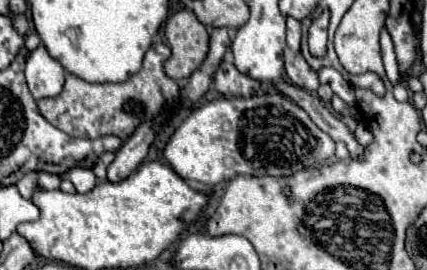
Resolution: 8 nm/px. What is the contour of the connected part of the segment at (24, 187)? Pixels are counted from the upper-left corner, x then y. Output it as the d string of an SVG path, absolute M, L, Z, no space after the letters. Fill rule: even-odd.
M30 171L30 173L26 173L26 175L16 183L16 187L18 187L18 191L20 191L20 195L22 195L24 199L30 199L32 189L36 187L36 181L38 181L38 173L36 173L36 171Z

